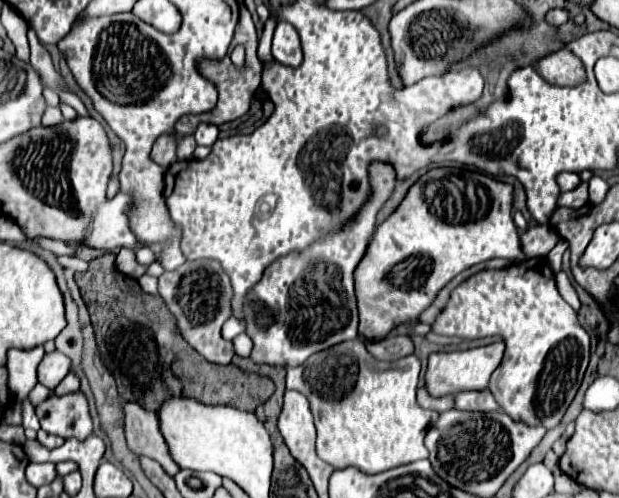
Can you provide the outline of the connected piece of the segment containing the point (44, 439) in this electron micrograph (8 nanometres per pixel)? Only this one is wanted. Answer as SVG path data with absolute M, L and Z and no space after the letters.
M38 431L38 441L44 445L44 447L48 447L48 449L54 449L54 447L60 447L62 443L64 443L64 439L62 437L56 437L56 435L50 435L50 433L46 433L46 431Z

